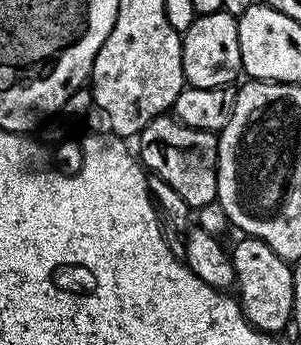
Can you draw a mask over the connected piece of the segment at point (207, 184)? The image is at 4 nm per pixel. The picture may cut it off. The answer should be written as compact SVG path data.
M173 115L157 116L136 137L136 155L147 173L159 176L172 186L176 193L190 205L191 209L199 210L206 203L212 203L218 199L218 136L213 132L189 128L174 119Z

